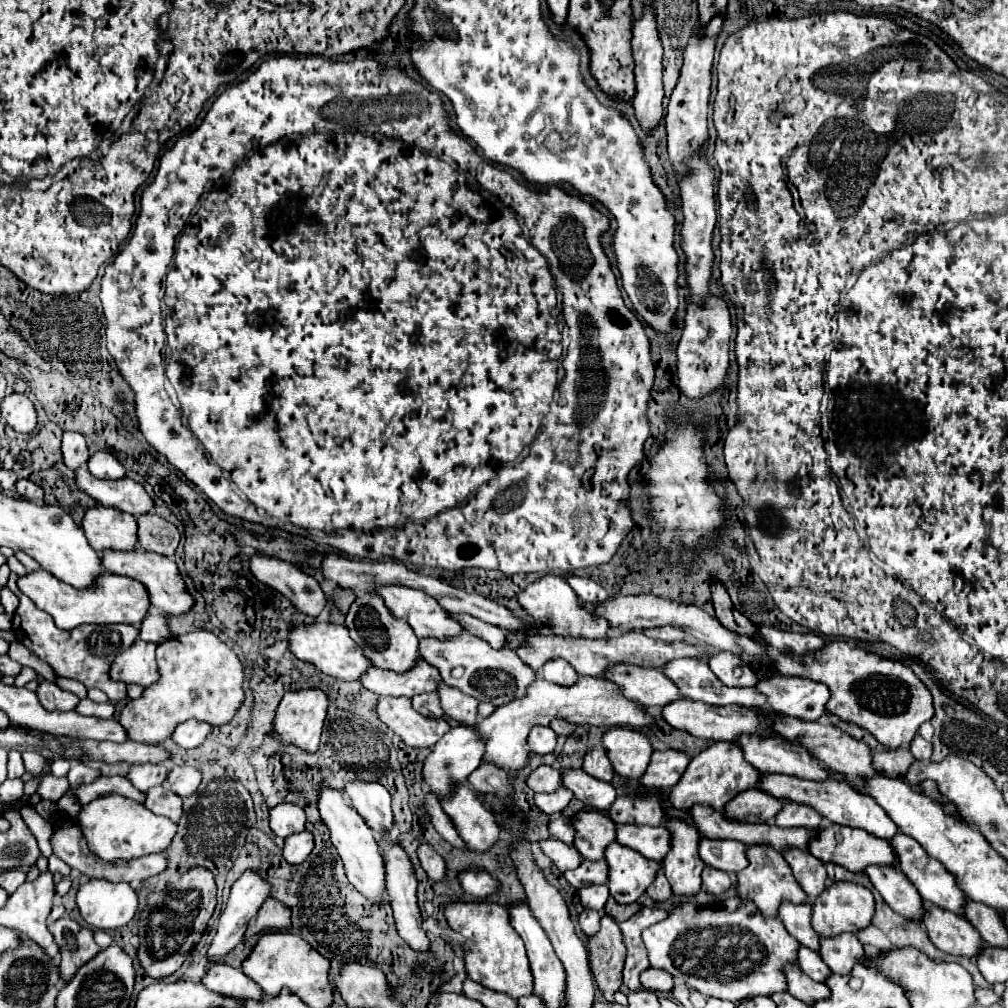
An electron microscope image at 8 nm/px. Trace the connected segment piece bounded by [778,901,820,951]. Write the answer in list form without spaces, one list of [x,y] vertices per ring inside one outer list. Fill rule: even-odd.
[[[784,901],[780,905],[778,917],[782,919],[784,927],[788,929],[788,933],[800,941],[800,945],[818,951],[820,945],[820,935],[812,929],[810,925],[810,917],[812,917],[812,905],[804,903],[804,905],[794,905]]]

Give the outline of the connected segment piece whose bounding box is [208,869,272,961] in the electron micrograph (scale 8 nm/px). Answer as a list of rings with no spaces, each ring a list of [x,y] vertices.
[[[246,869],[242,873],[242,877],[232,885],[232,891],[230,891],[230,897],[228,897],[228,903],[220,915],[220,921],[218,921],[218,929],[216,929],[216,937],[208,949],[208,959],[210,961],[220,961],[228,951],[232,951],[238,941],[242,939],[242,935],[246,933],[246,925],[248,921],[254,917],[254,913],[258,913],[258,909],[262,907],[262,903],[272,895],[272,887],[270,887],[270,881],[266,881],[258,871],[254,869]]]

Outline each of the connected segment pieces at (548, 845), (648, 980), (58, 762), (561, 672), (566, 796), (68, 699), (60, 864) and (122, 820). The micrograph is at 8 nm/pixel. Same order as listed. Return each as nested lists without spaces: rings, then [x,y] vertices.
[[[550,837],[546,841],[540,841],[540,849],[544,851],[544,855],[548,855],[552,859],[552,863],[560,871],[576,869],[582,863],[582,855],[574,849],[574,845],[568,845],[568,843],[558,841],[554,837]]]
[[[646,969],[646,971],[640,975],[640,983],[642,983],[644,989],[654,991],[654,993],[672,991],[672,987],[674,987],[672,975],[670,975],[670,973],[664,973],[664,971],[660,971],[660,969]]]
[[[55,758],[51,765],[51,773],[56,777],[67,776],[70,769],[70,761],[65,758]]]
[[[546,661],[542,667],[542,675],[546,681],[556,683],[556,685],[572,685],[578,679],[578,673],[566,665],[566,661]]]
[[[562,787],[554,793],[536,793],[534,795],[534,805],[546,815],[556,815],[556,813],[562,813],[568,807],[572,797],[574,797],[574,793],[566,787]]]
[[[42,681],[40,687],[36,689],[36,695],[38,695],[42,707],[48,711],[72,711],[72,709],[76,709],[76,705],[80,701],[74,693],[64,691],[50,681]]]
[[[54,854],[48,858],[48,869],[52,874],[58,872],[62,875],[69,875],[71,873],[71,868]]]
[[[106,795],[84,805],[78,813],[78,821],[82,825],[82,833],[88,841],[88,847],[104,861],[134,859],[148,853],[160,853],[172,843],[178,831],[178,825],[168,817],[154,815],[142,803],[120,795]]]

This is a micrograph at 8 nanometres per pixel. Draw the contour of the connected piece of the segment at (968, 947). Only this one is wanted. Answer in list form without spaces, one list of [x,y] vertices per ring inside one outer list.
[[[928,905],[928,913],[924,915],[924,925],[928,929],[930,941],[940,951],[946,951],[950,955],[978,957],[986,947],[980,933],[974,929],[974,925],[970,925],[970,921],[946,909]]]

